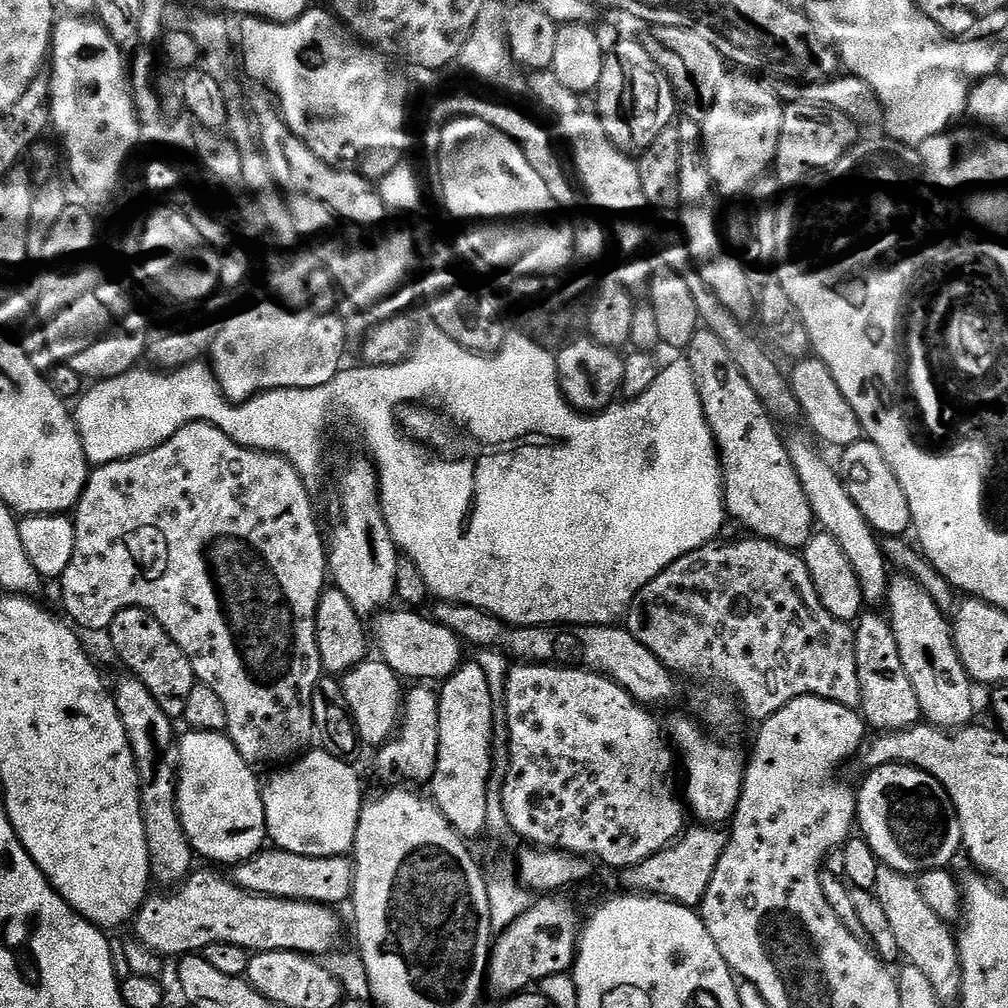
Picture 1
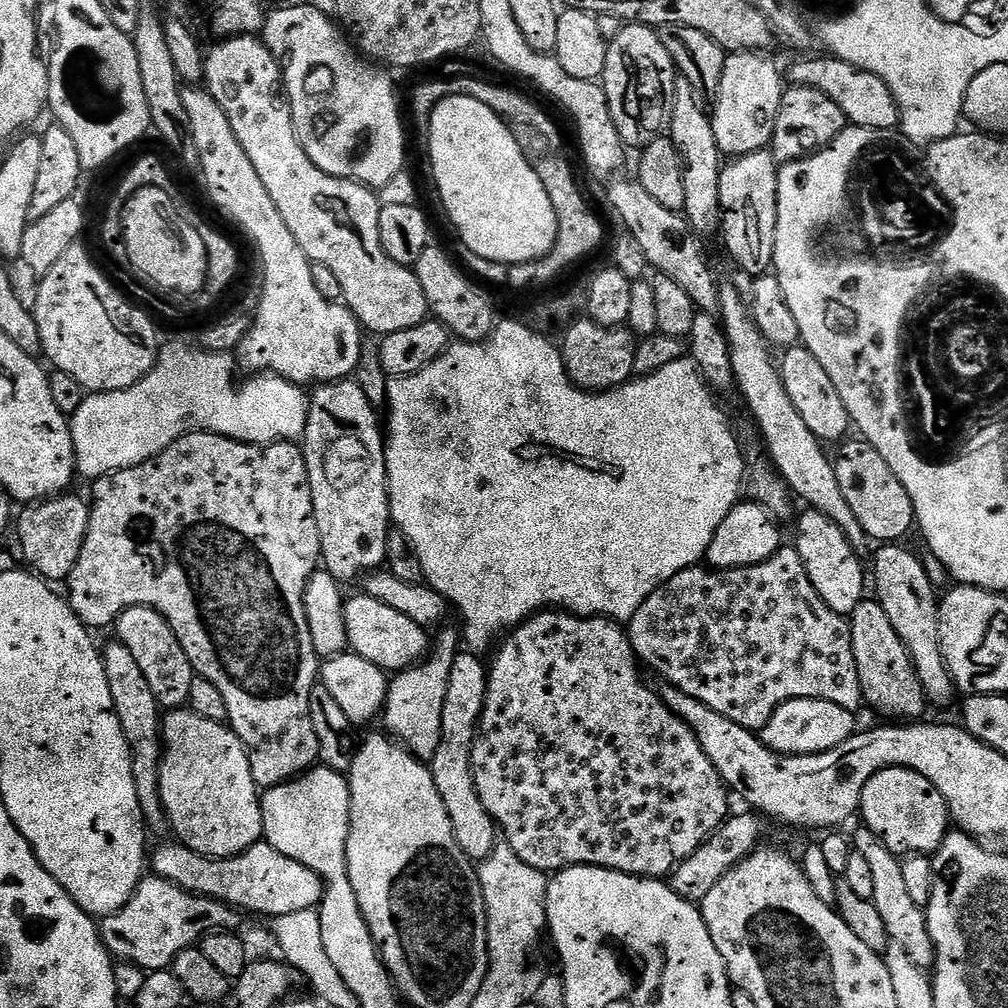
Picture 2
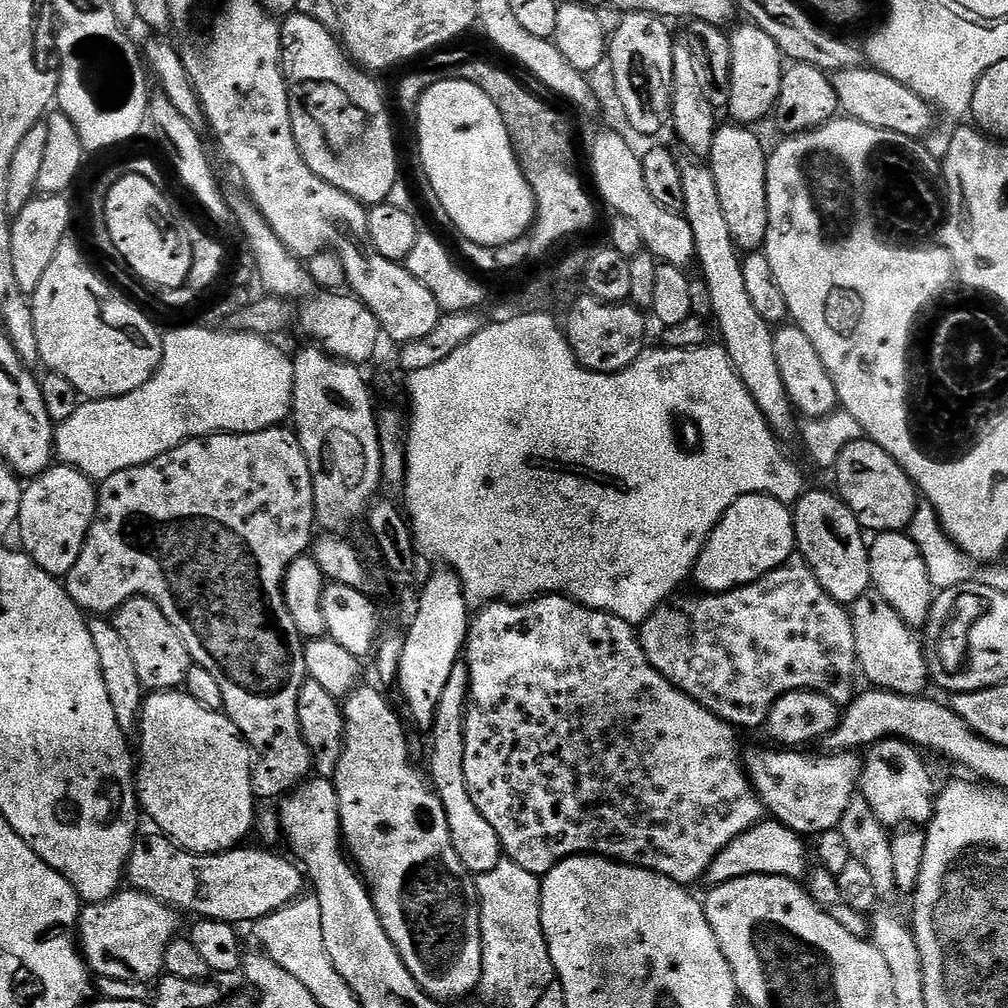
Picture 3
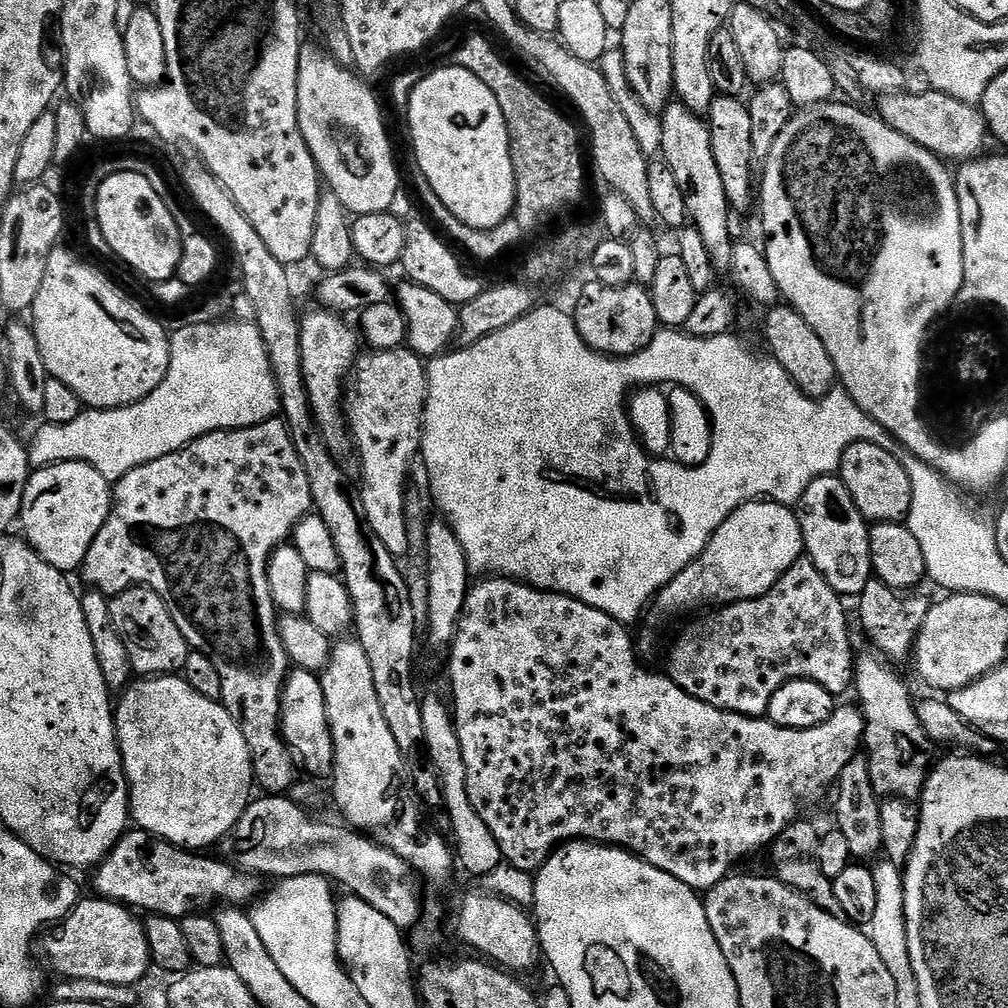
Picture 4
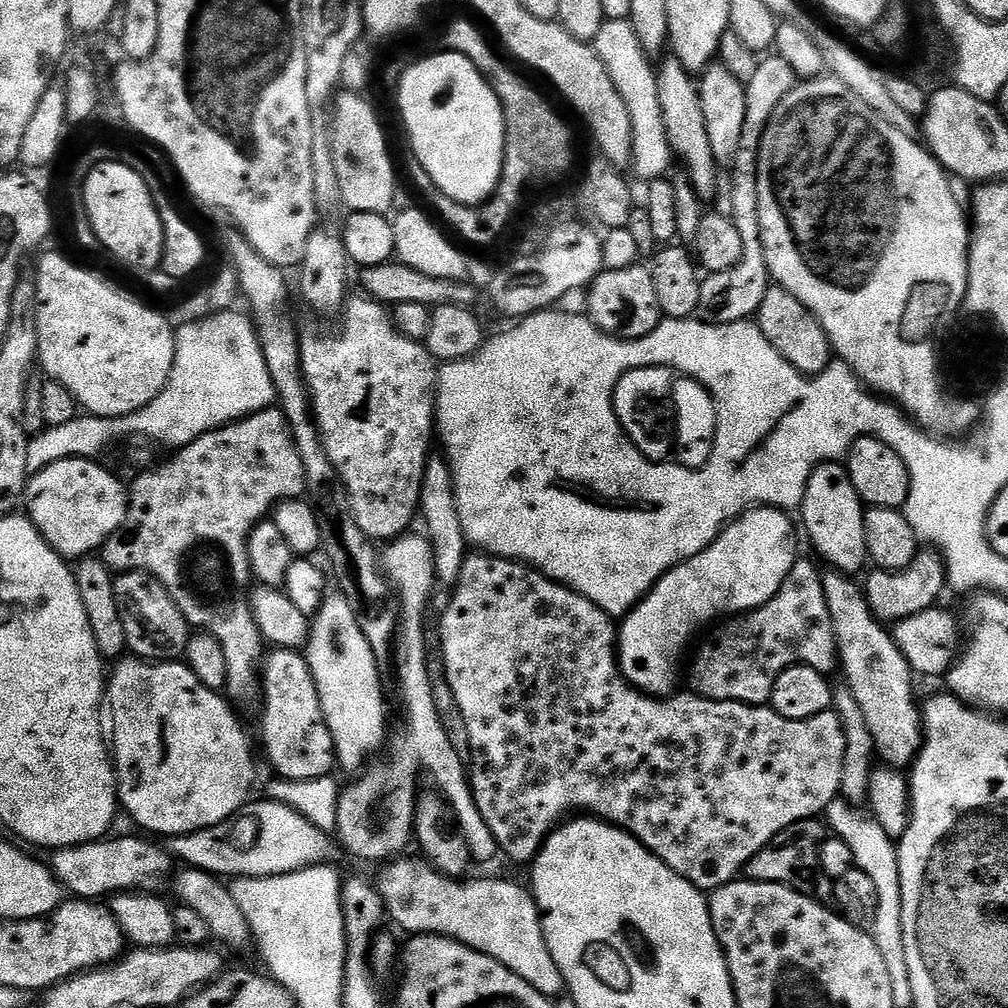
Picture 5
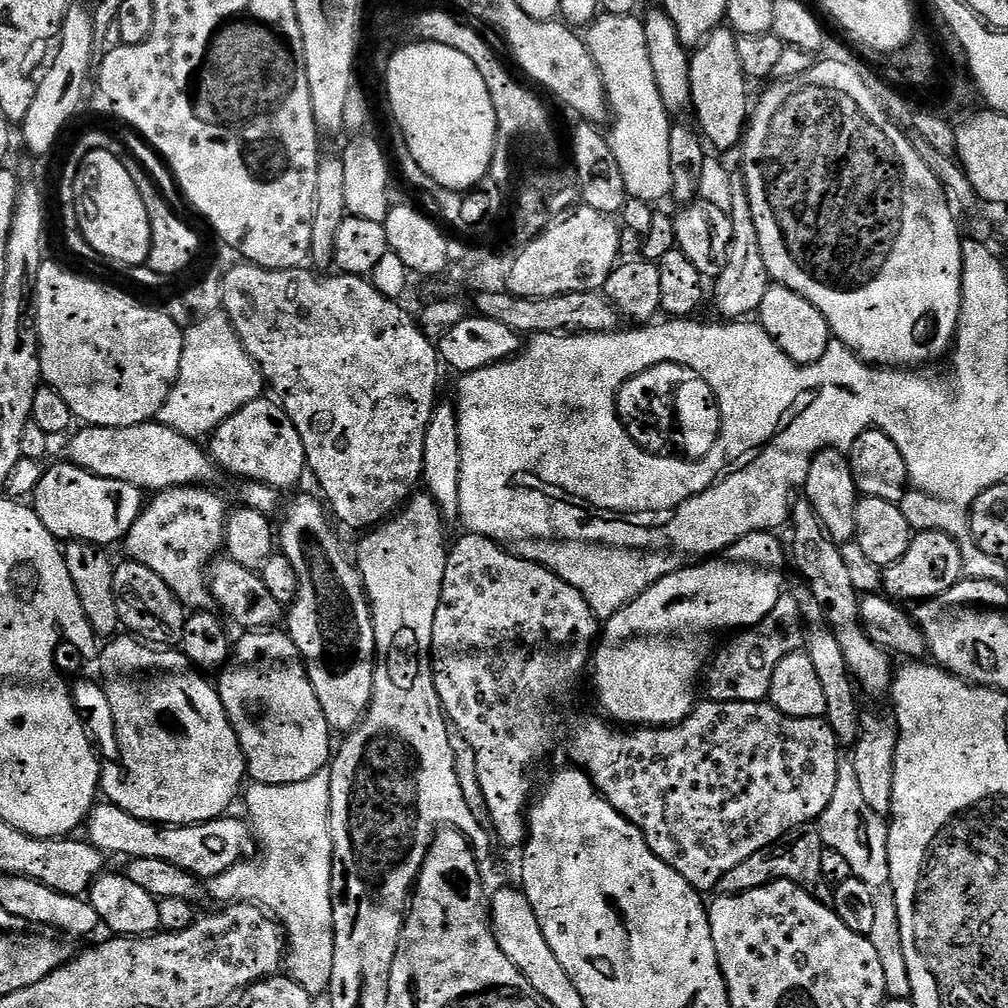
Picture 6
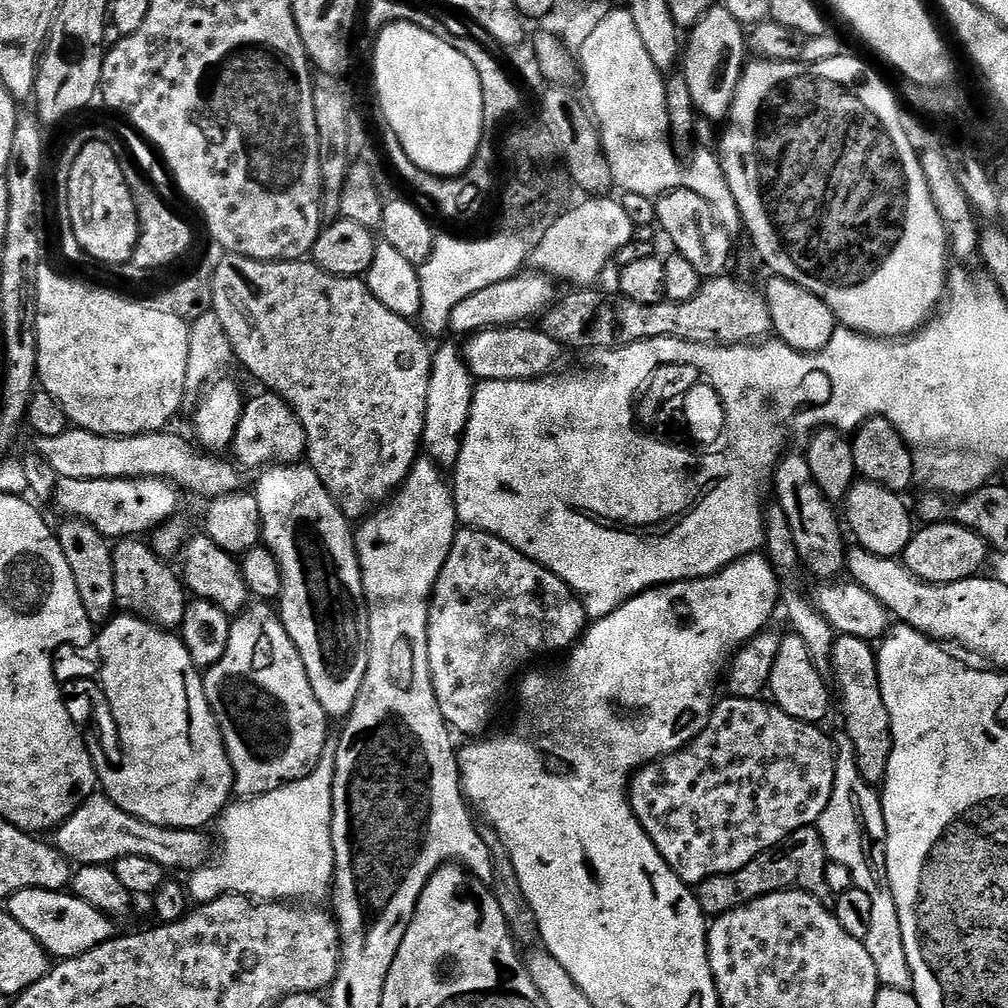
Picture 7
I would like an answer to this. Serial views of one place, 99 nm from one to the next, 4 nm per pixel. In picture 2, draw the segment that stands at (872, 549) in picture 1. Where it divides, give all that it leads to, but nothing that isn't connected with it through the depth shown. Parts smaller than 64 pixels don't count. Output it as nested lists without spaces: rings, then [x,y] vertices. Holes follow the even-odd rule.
[[[727,282],[720,285],[719,317],[730,346],[730,362],[736,379],[735,387],[740,388],[744,400],[748,403],[748,412],[756,419],[760,427],[760,436],[768,447],[771,467],[780,473],[780,478],[788,483],[789,489],[797,497],[805,500],[807,507],[813,512],[826,514],[838,524],[846,534],[846,538],[854,546],[865,543],[866,537],[858,518],[854,518],[854,510],[846,503],[842,494],[842,486],[838,486],[838,474],[833,457],[824,453],[825,445],[806,426],[806,421],[798,414],[794,402],[790,402],[790,394],[786,394],[786,386],[780,377],[777,361],[772,360],[770,346],[762,338],[762,330],[752,317],[751,307],[740,297],[740,292]]]

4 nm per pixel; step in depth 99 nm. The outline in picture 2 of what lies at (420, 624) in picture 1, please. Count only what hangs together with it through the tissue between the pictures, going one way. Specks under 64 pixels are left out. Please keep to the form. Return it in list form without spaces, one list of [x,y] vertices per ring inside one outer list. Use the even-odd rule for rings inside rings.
[[[363,594],[349,595],[344,613],[351,651],[366,658],[366,662],[380,665],[389,674],[411,668],[413,664],[423,660],[429,651],[429,633],[422,626],[418,626],[418,622],[410,622],[406,614],[398,614],[398,610],[390,610],[386,602],[378,602],[378,598],[370,598]]]

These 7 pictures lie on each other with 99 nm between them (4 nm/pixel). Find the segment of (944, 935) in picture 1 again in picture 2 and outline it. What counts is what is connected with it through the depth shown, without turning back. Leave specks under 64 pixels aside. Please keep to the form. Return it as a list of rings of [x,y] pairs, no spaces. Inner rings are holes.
[[[857,827],[855,851],[862,854],[870,862],[870,875],[874,877],[874,894],[871,902],[878,906],[878,914],[882,914],[882,922],[886,922],[889,941],[898,943],[910,959],[919,968],[928,970],[936,963],[936,947],[928,929],[928,918],[925,909],[914,898],[906,886],[904,875],[902,875],[902,860],[895,852],[890,851],[884,843],[868,828]]]

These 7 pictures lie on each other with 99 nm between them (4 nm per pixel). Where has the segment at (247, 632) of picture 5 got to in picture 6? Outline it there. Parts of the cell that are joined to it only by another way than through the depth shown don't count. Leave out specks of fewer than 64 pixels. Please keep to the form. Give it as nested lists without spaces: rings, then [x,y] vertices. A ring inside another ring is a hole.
[[[261,398],[242,406],[242,410],[216,427],[208,442],[206,448],[217,469],[224,471],[225,468],[240,480],[252,480],[256,484],[287,490],[306,476],[308,463],[302,438],[294,422],[290,422],[286,410],[275,399]],[[208,486],[168,488],[157,492],[140,510],[140,517],[130,526],[122,541],[127,559],[150,566],[174,590],[188,610],[208,610],[213,607],[208,589],[206,569],[224,548],[224,527],[228,524],[230,508]]]

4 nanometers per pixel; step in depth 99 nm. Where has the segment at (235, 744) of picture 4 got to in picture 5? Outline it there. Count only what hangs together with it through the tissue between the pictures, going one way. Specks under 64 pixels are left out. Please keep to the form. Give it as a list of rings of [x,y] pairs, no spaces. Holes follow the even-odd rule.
[[[124,658],[111,669],[106,680],[106,708],[112,711],[112,728],[110,724],[110,752],[114,757],[116,769],[116,794],[118,804],[132,815],[132,820],[145,833],[157,832],[163,838],[185,836],[198,830],[206,830],[210,826],[218,826],[218,822],[228,820],[235,812],[249,803],[253,795],[252,783],[256,780],[256,764],[252,761],[252,744],[244,733],[238,717],[232,713],[233,705],[220,692],[210,690],[198,682],[198,678],[184,662],[149,662],[139,658]]]

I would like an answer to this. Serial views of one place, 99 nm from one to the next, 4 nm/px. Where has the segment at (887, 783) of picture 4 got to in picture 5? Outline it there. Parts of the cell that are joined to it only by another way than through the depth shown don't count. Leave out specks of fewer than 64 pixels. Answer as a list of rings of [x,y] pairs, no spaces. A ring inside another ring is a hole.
[[[835,570],[825,571],[822,577],[836,639],[836,655],[848,679],[846,686],[854,694],[870,728],[875,755],[879,759],[881,756],[887,767],[907,769],[922,743],[922,712],[912,693],[913,670],[900,652],[893,633],[872,615],[863,587]]]

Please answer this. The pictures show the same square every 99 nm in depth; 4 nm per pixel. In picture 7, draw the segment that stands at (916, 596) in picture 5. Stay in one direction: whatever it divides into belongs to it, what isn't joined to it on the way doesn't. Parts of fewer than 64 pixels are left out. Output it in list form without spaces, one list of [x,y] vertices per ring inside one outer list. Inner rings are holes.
[[[955,522],[925,524],[913,531],[902,562],[918,578],[931,584],[949,584],[977,575],[988,560],[988,544],[974,530]]]

